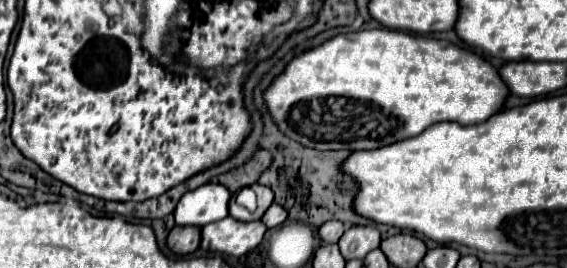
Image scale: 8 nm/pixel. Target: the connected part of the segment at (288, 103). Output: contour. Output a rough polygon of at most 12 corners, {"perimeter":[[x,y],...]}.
{"perimeter":[[337,35],[267,89],[279,129],[369,151],[509,97],[481,55]]}

